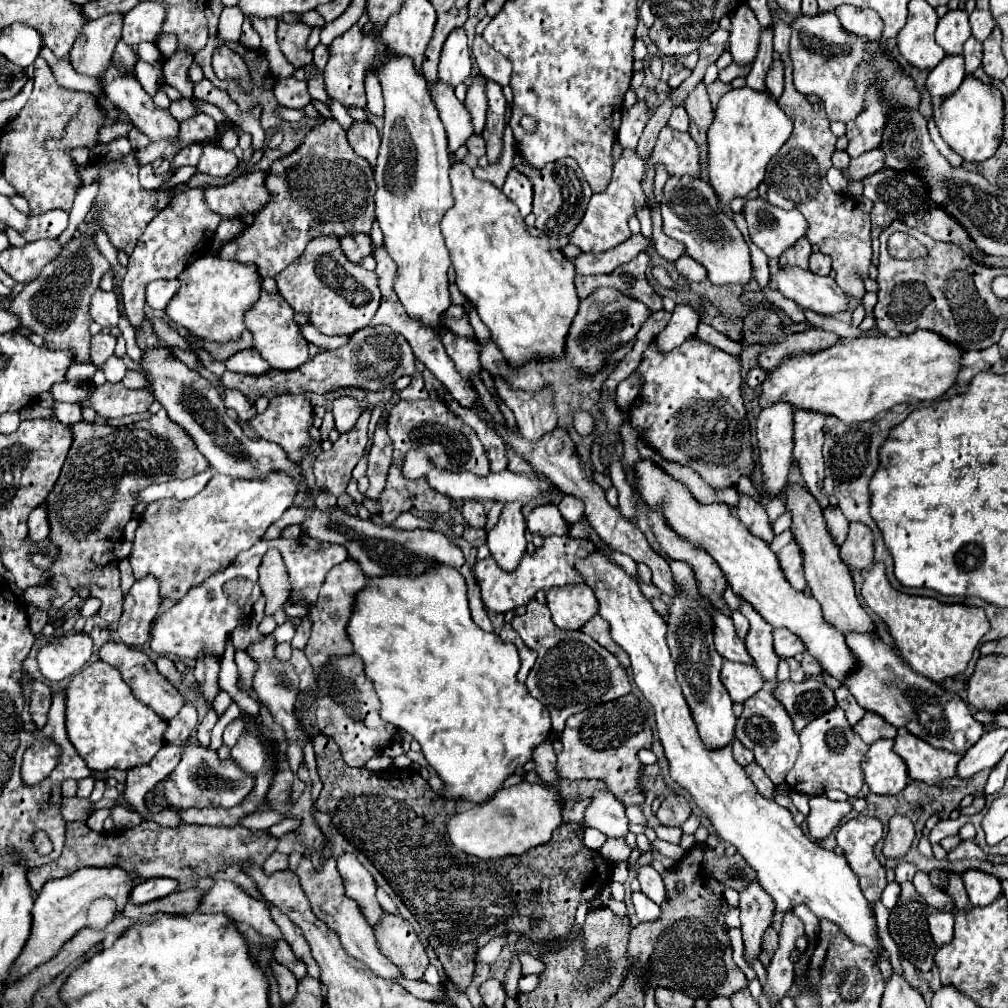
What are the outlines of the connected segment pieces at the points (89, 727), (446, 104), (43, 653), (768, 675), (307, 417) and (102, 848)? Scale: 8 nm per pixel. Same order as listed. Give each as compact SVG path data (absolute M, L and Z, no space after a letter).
M93 662L73 676L65 688L65 706L67 736L79 756L87 762L89 770L129 770L133 766L147 764L165 744L163 734L167 730L167 722L135 700L117 668L107 662Z
M437 82L435 86L429 86L429 92L433 96L433 102L439 110L441 122L449 136L449 154L453 154L473 134L471 116L469 116L467 108L463 106L463 102L459 102L455 98L451 86Z
M83 632L55 638L47 642L37 654L41 674L51 682L77 674L89 662L91 650L93 640Z
M741 600L739 604L739 612L749 620L749 634L745 638L745 644L755 660L757 670L765 680L775 680L777 664L781 658L773 652L773 638L771 638L773 626L765 624L765 620L761 620L761 616L757 616L757 612L753 612L753 608L749 608L745 600Z
M279 394L269 400L269 408L263 414L257 414L251 420L251 426L257 430L257 434L269 442L279 444L289 458L301 460L301 446L305 446L309 438L309 426L313 426L313 408L307 396L291 396L291 394Z
M67 822L65 836L67 840L63 854L53 864L29 870L27 878L35 892L39 892L39 888L51 878L69 876L85 866L113 866L113 864L133 872L133 876L137 878L165 876L165 878L177 878L179 884L185 884L189 880L213 876L217 870L237 862L251 860L255 864L263 864L265 858L275 852L279 842L265 830L251 832L245 826L209 828L209 826L185 824L179 828L165 828L155 822L141 822L139 826L119 834L101 834L93 832L85 822Z

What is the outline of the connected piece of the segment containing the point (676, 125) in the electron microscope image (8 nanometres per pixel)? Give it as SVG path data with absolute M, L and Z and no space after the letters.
M675 106L675 108L673 108L667 126L673 128L673 130L681 130L681 132L687 130L687 126L689 126L689 118L687 118L687 112L685 112L683 106Z

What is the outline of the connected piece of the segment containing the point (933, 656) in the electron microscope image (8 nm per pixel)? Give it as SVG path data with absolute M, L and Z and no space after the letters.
M875 562L863 578L861 596L867 606L881 616L881 620L889 626L889 632L903 656L903 660L919 674L927 676L933 682L941 682L949 676L957 676L963 672L971 660L975 646L981 642L985 632L989 630L989 622L985 618L983 608L965 606L965 604L943 604L935 598L927 596L909 596L897 592L887 576L885 564Z

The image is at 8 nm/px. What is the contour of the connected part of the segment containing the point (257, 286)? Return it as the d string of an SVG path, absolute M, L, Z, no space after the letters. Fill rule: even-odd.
M201 256L193 264L189 264L185 272L181 272L179 280L173 278L173 280L149 282L147 304L155 310L165 310L167 316L177 326L187 328L197 338L211 342L241 340L241 334L245 330L245 314L261 298L263 292L261 274L253 264L241 264L237 260L221 260L217 256ZM179 280L181 280L181 288L179 288Z

